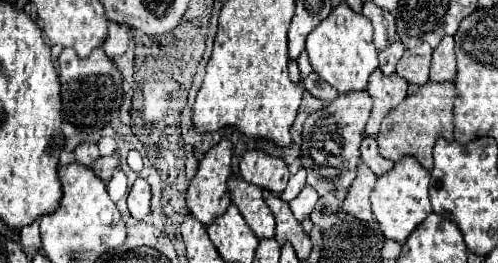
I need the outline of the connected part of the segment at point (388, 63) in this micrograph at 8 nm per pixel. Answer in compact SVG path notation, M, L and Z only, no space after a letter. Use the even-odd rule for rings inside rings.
M399 41L391 43L389 49L385 49L385 51L379 53L379 69L381 69L385 75L395 73L395 65L397 65L399 57L403 55L403 51L405 51L405 47L403 47Z

